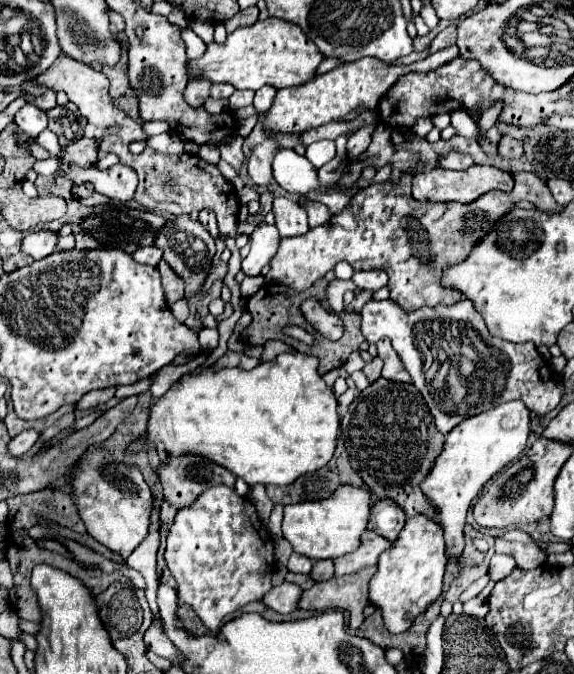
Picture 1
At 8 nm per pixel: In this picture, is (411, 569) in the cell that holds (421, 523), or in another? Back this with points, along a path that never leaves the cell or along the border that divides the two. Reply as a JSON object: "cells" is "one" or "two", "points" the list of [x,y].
{"cells":"one","points":[[415,546]]}

